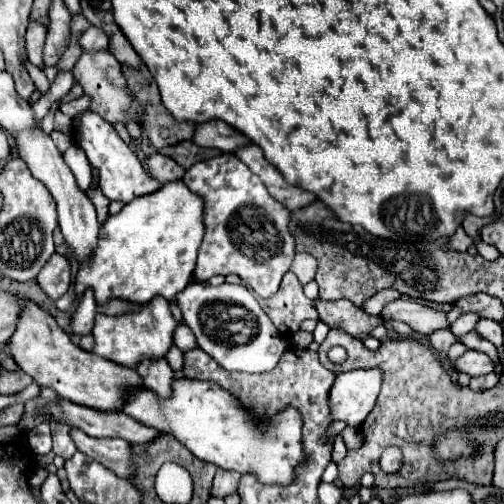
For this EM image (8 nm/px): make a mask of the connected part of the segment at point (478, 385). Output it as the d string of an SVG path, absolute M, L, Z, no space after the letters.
M494 373L482 375L482 377L472 377L472 379L470 379L470 387L472 387L474 391L490 389L490 387L494 387L496 383L498 383L498 375L494 375Z

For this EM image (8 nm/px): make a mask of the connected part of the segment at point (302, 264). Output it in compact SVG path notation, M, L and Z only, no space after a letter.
M296 253L290 271L298 277L298 281L300 281L302 285L306 285L306 283L312 281L314 275L316 275L316 259L310 257L308 253Z

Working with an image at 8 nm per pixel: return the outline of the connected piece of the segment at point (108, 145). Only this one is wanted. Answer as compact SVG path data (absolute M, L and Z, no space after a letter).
M86 111L80 115L78 145L86 153L90 165L100 171L100 189L110 201L130 203L132 199L150 195L162 187L162 183L158 179L154 179L150 173L144 171L142 163L134 155L134 151L118 137L114 127L110 123L106 123L100 115L94 115L92 111Z

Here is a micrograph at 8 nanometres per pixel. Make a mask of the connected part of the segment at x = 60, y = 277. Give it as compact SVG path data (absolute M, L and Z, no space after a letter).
M54 253L46 261L46 267L42 267L42 271L38 275L38 285L50 299L56 301L58 297L62 297L68 291L70 283L72 283L70 263L62 255Z

